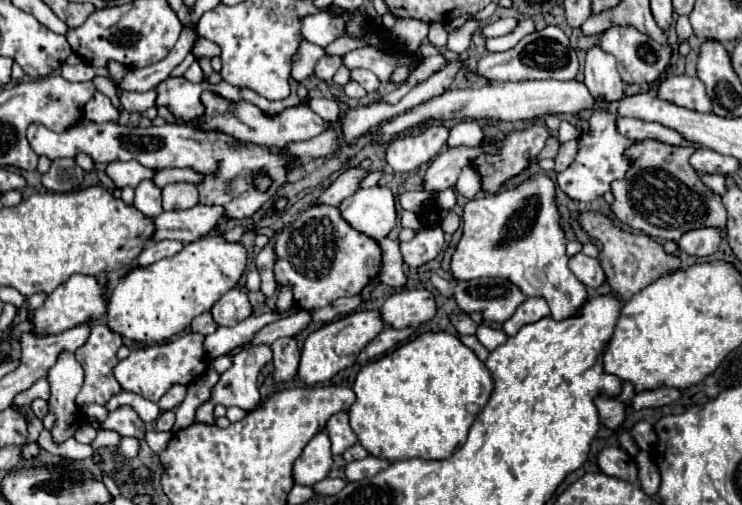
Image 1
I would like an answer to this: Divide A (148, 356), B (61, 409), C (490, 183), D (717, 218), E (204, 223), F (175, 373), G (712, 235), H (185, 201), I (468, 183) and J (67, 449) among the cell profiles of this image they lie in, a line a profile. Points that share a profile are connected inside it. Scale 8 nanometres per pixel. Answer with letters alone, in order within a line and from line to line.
A F
B
C
D
E
G
H
I
J

